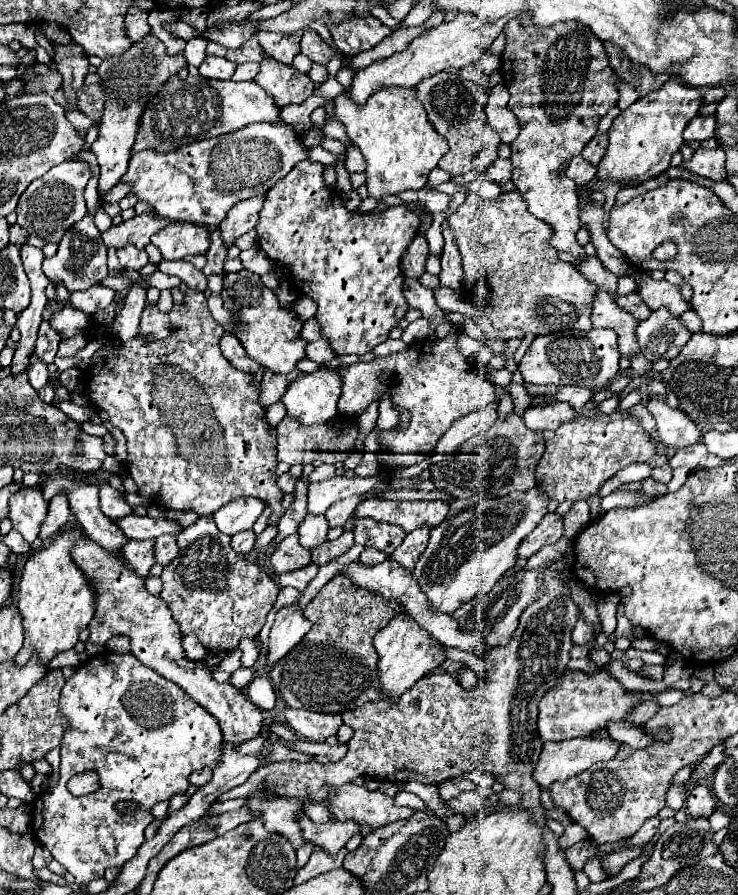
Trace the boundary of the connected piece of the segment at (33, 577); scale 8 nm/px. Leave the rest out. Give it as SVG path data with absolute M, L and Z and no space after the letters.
M80 529L62 531L42 551L36 551L26 561L26 567L22 571L20 585L18 585L18 597L20 597L18 599L18 607L20 607L22 617L24 617L24 635L26 635L22 649L14 657L14 663L18 667L24 667L34 653L38 653L38 661L42 665L48 665L58 653L68 651L68 649L72 649L78 643L80 629L88 627L90 619L94 617L94 591L92 591L88 579L82 575L82 571L74 565L74 561L70 557L70 549L72 549L74 541L78 541L78 539L82 539L82 531Z

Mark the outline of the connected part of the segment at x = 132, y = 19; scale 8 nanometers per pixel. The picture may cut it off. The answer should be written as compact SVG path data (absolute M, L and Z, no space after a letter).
M132 7L130 13L126 15L126 31L132 41L140 41L144 35L150 33L150 25L146 23L148 13L140 11L138 7Z

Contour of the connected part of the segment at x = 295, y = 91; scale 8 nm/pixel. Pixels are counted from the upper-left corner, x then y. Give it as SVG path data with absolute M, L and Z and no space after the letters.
M262 61L260 73L254 81L274 99L278 107L306 101L314 85L308 75L298 73L292 65L276 65L276 61Z

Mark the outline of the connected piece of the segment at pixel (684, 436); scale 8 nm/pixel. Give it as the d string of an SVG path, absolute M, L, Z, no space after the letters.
M650 399L646 409L658 423L658 435L670 449L680 449L692 443L698 443L700 429L686 413L680 409L672 409L666 405L664 399Z

